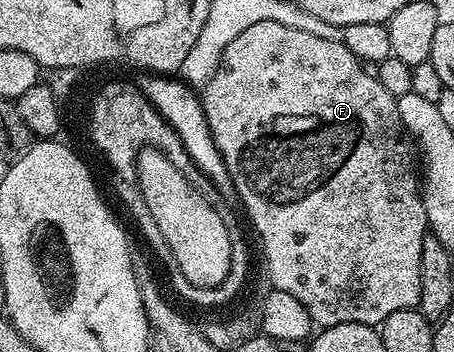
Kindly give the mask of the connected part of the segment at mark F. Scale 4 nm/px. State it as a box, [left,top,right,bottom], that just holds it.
[200,22,428,329]

